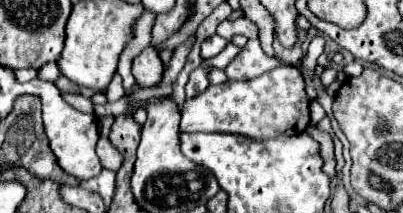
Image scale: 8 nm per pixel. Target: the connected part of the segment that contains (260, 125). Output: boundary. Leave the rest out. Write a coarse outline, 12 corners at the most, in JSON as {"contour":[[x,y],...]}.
{"contour":[[302,72],[208,86],[180,130],[278,138],[310,126]]}

